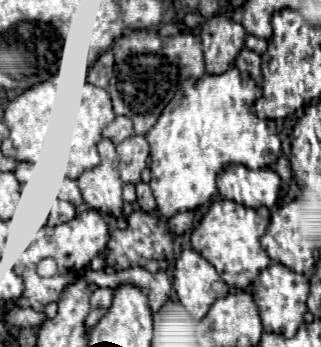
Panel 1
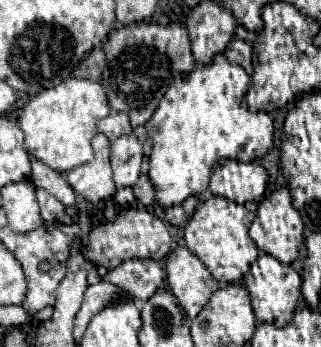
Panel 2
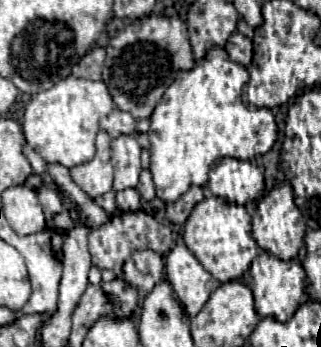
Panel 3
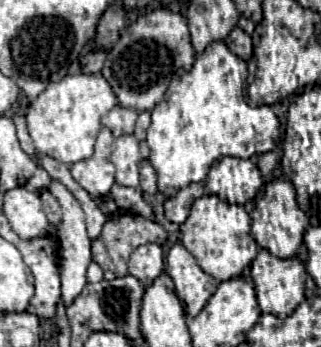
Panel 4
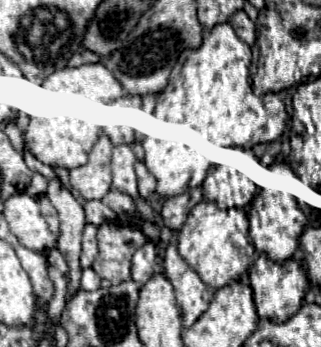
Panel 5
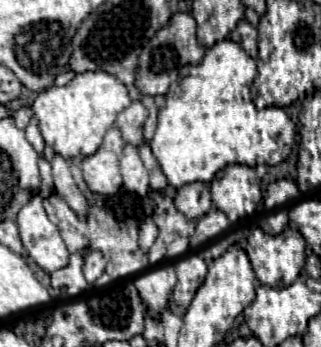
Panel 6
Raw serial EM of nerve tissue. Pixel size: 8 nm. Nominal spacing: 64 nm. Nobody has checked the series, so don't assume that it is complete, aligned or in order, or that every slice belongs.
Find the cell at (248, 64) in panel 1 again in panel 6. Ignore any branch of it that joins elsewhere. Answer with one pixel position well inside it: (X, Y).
(244, 33)

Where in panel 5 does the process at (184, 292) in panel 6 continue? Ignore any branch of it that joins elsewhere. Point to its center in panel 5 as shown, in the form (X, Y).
(194, 298)

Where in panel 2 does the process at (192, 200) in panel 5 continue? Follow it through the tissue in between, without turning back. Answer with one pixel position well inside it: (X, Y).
(180, 214)

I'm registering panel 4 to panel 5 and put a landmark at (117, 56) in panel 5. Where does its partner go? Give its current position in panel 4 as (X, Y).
(115, 61)

